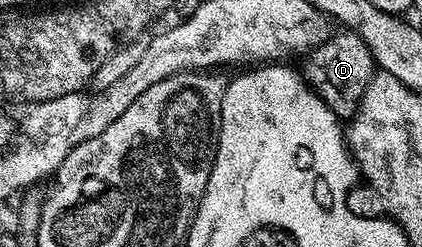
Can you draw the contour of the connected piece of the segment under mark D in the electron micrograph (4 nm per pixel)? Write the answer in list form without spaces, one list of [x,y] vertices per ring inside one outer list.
[[[334,32],[324,44],[314,47],[305,55],[306,63],[300,66],[300,73],[306,82],[332,108],[332,112],[340,120],[353,118],[362,102],[368,84],[374,79],[376,67],[374,57],[364,44],[364,40],[353,32]]]

